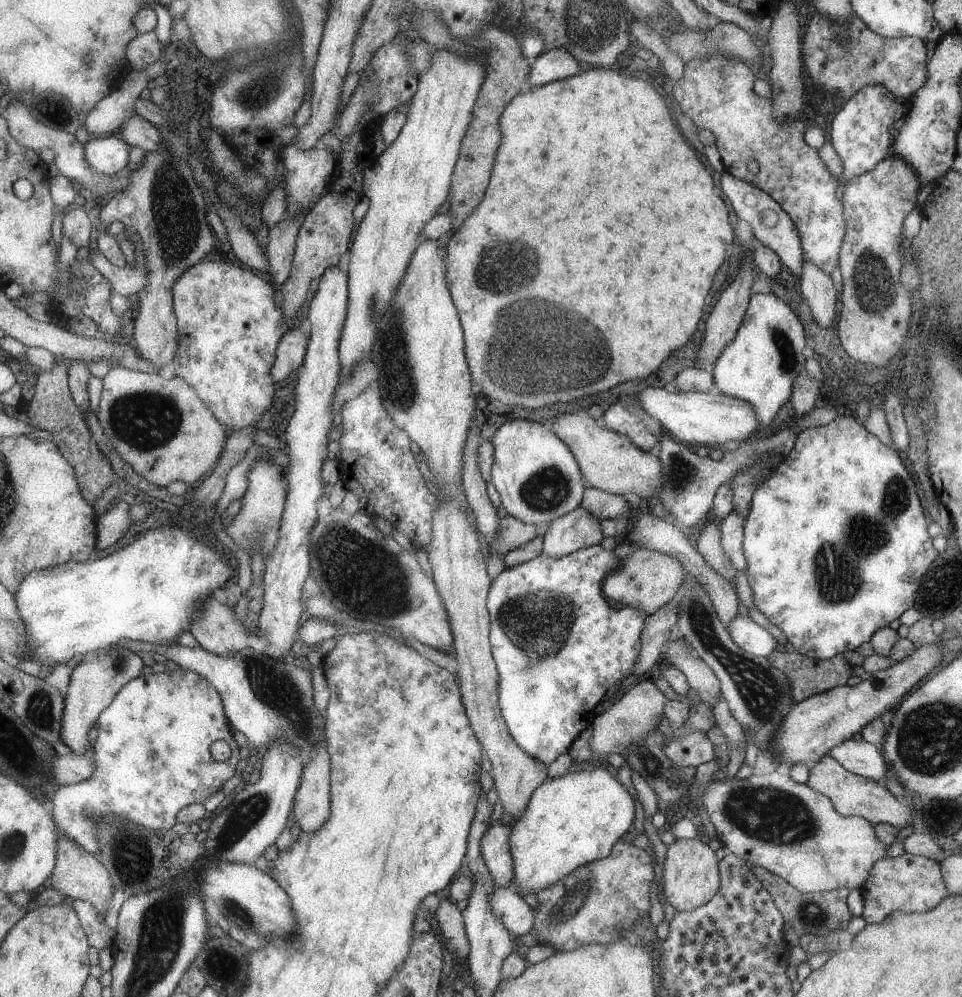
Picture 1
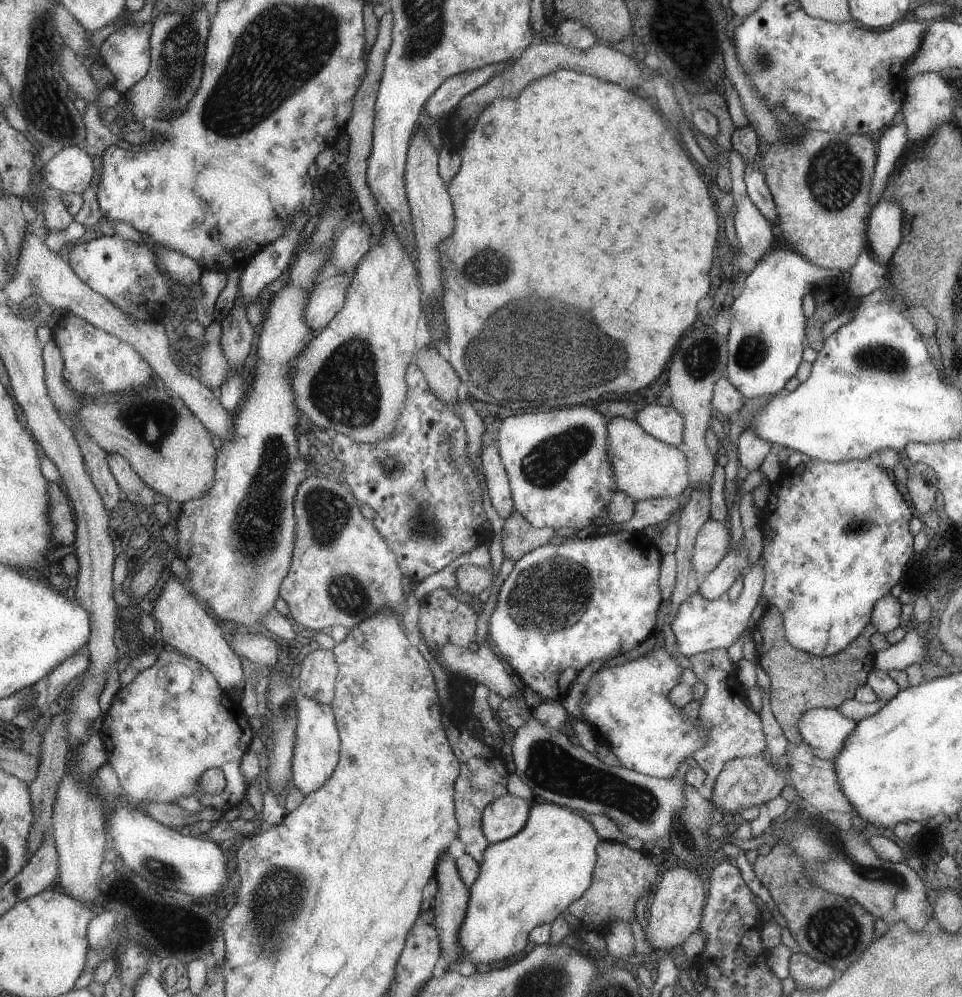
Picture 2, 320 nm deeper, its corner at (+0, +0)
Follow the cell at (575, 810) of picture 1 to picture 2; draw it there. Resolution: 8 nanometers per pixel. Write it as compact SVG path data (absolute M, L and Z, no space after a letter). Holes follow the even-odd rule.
M548 802L532 805L521 831L503 841L489 843L482 852L477 876L470 884L466 914L458 930L458 945L462 955L458 956L454 966L461 960L468 960L474 966L491 964L523 952L529 942L527 936L530 936L534 927L550 923L590 886L599 842L598 833L590 821L577 812Z

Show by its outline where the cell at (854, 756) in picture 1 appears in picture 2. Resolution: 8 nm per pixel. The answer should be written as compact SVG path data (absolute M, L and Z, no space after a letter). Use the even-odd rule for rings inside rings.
M813 707L798 720L801 740L819 759L833 761L846 736L851 734L856 722L842 715L837 709Z

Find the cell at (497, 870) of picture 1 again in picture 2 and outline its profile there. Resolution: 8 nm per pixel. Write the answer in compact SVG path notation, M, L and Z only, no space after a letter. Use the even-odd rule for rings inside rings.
M507 792L489 801L481 817L482 833L488 844L503 841L521 831L530 811L526 800Z

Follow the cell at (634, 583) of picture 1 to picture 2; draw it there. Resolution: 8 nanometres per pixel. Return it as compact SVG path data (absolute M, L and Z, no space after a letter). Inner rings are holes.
M708 518L697 531L690 563L702 575L714 570L729 550L728 522Z

